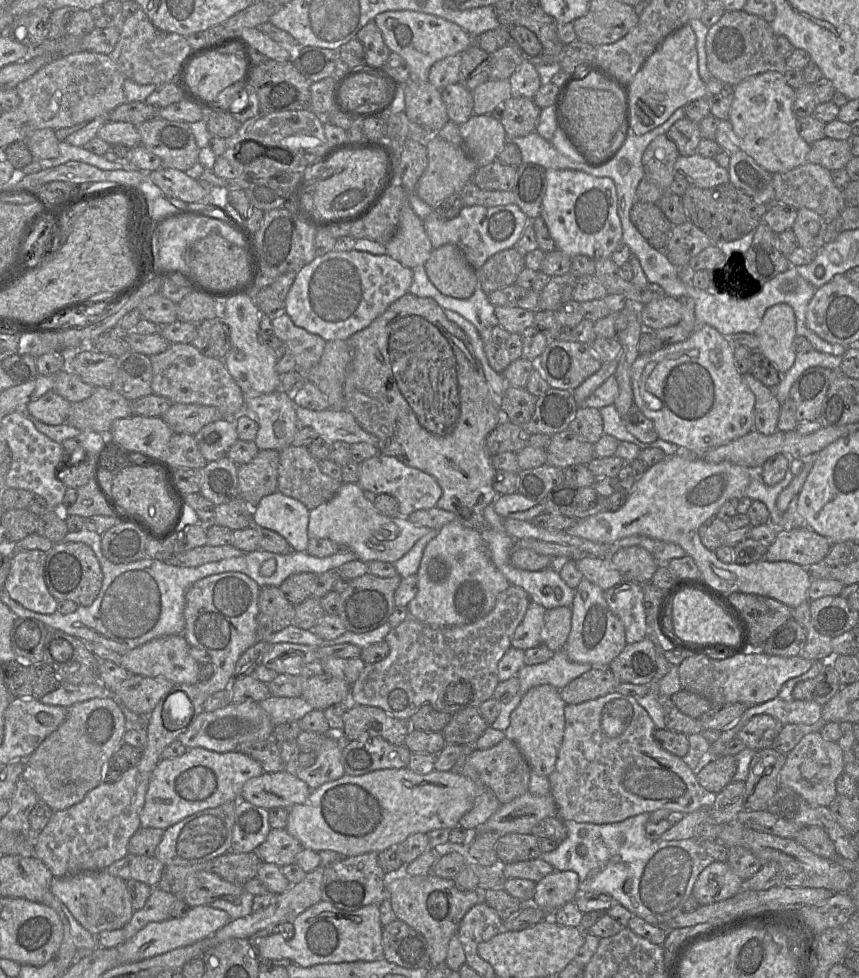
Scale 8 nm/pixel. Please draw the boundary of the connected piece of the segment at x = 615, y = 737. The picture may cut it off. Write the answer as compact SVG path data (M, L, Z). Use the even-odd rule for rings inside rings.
M613 692L580 704L567 705L564 713L564 738L558 752L555 769L553 773L548 776L550 793L556 801L558 817L560 819L563 821L574 821L576 823L611 824L622 822L635 815L651 813L659 809L666 809L671 812L681 812L686 815L703 807L702 798L708 791L699 784L695 772L682 758L666 751L655 741L653 733L656 726L645 708L643 708L634 697Z

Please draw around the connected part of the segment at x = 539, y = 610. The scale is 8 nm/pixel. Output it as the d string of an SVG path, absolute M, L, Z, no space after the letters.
M530 603L522 622L512 636L511 647L525 651L542 643L541 631L546 611L542 605Z

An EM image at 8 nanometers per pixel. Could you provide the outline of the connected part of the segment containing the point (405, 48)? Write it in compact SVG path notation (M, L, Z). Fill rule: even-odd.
M386 11L378 14L374 22L380 29L388 48L407 62L410 79L413 81L428 81L430 69L434 63L448 56L462 53L474 43L474 38L459 25L424 12Z

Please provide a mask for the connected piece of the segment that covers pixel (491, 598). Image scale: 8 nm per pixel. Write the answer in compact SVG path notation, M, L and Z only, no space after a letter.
M458 520L444 525L429 541L415 576L417 593L407 605L409 616L424 624L437 627L467 625L482 619L492 611L499 595L510 586L507 578L492 562L480 532Z

